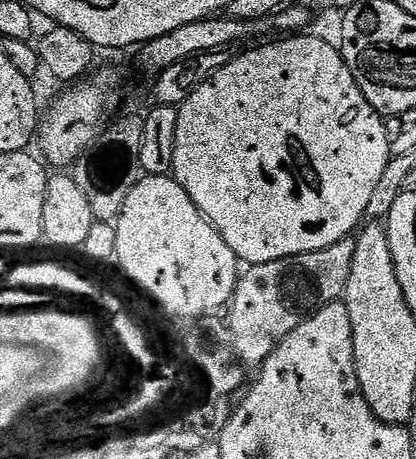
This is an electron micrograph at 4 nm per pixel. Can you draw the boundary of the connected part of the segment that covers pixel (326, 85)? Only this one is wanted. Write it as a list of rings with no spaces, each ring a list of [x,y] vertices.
[[[283,36],[275,40],[279,42],[268,41],[266,44],[256,45],[259,46],[256,50],[247,50],[244,54],[237,55],[236,58],[232,57],[212,78],[205,80],[205,84],[201,84],[201,88],[197,88],[197,92],[193,92],[193,96],[189,96],[189,100],[185,100],[177,107],[179,115],[177,116],[177,144],[173,147],[173,177],[176,182],[181,184],[181,188],[185,188],[185,192],[189,192],[189,200],[193,200],[193,204],[197,204],[197,208],[210,220],[213,228],[217,228],[217,232],[223,237],[225,244],[229,244],[229,248],[233,248],[233,252],[239,257],[240,263],[250,264],[251,266],[265,264],[266,262],[276,262],[282,258],[292,258],[298,254],[312,254],[321,248],[329,248],[333,244],[337,244],[342,238],[352,237],[360,229],[364,219],[368,217],[367,209],[373,200],[373,191],[375,191],[378,182],[381,180],[381,172],[385,172],[388,162],[392,159],[389,152],[389,140],[385,140],[384,115],[377,113],[369,104],[369,100],[365,100],[365,96],[361,92],[353,72],[348,68],[347,61],[343,59],[342,49],[336,43],[334,46],[333,43],[326,42],[323,38],[303,37],[307,36]]]

